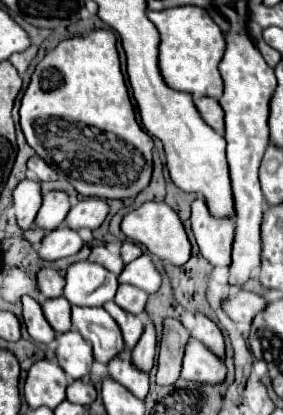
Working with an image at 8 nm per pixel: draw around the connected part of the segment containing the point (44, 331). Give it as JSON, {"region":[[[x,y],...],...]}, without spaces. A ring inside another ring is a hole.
{"region":[[[23,296],[23,320],[25,320],[25,326],[27,326],[29,336],[35,342],[49,344],[55,338],[53,328],[49,326],[49,322],[43,316],[41,304],[37,300],[33,300],[31,296]]]}

